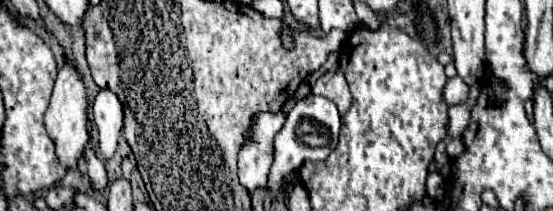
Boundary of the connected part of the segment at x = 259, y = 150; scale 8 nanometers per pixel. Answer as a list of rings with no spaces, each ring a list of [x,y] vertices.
[[[283,112],[259,114],[255,118],[255,124],[251,128],[251,138],[247,140],[247,144],[239,152],[239,182],[245,186],[245,190],[249,194],[253,194],[257,188],[267,188],[269,168],[273,164],[273,156],[271,156],[273,154],[273,138],[283,128],[283,124],[285,124],[285,114]]]

